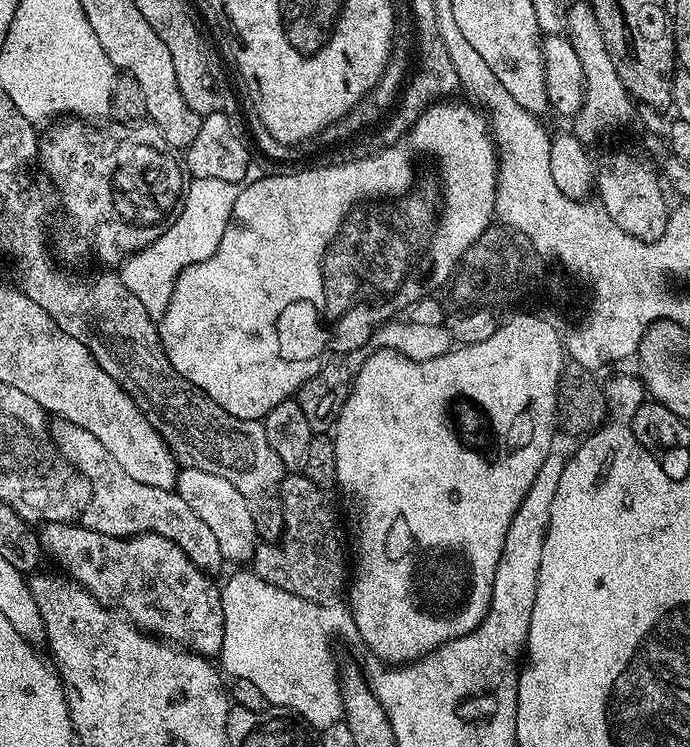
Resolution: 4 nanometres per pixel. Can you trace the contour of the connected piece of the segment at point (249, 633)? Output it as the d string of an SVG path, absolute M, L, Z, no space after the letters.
M251 570L236 572L222 584L220 601L224 633L219 667L229 677L254 682L269 705L299 716L313 730L337 723L340 672L332 653L332 635L346 624L345 609L298 598L270 586Z

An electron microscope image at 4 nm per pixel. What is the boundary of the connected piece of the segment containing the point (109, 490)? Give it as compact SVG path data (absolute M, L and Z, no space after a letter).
M59 418L50 424L52 441L60 455L64 456L76 468L77 472L91 480L94 489L92 503L85 508L79 523L98 534L111 536L141 536L143 532L153 532L162 538L170 538L183 552L190 562L203 572L216 574L226 564L222 550L218 550L218 538L214 538L210 526L190 510L190 505L175 490L158 490L158 486L145 486L118 466L114 454L94 438L88 430L82 430L77 424Z

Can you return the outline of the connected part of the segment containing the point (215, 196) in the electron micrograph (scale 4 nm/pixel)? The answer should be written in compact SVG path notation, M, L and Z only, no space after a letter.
M218 178L193 179L187 185L174 223L157 240L123 261L118 272L120 281L131 290L134 298L138 298L138 302L142 302L142 306L146 306L146 314L160 317L168 308L170 294L174 294L178 274L198 262L206 262L214 250L218 250L218 242L222 242L222 234L230 222L240 189L240 184L222 182Z

